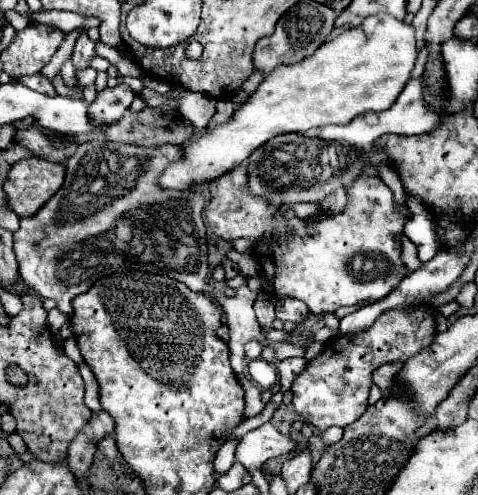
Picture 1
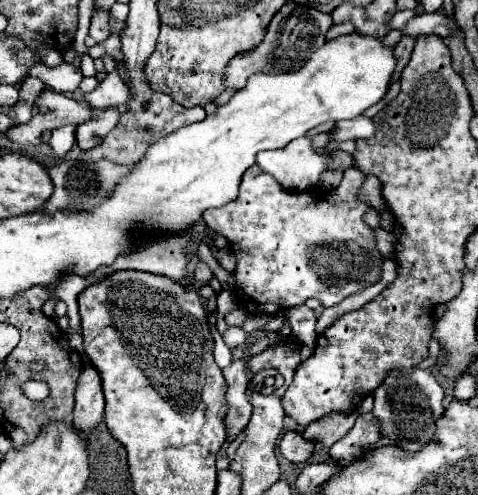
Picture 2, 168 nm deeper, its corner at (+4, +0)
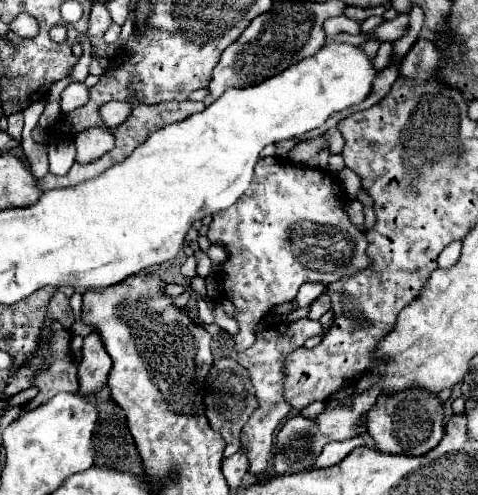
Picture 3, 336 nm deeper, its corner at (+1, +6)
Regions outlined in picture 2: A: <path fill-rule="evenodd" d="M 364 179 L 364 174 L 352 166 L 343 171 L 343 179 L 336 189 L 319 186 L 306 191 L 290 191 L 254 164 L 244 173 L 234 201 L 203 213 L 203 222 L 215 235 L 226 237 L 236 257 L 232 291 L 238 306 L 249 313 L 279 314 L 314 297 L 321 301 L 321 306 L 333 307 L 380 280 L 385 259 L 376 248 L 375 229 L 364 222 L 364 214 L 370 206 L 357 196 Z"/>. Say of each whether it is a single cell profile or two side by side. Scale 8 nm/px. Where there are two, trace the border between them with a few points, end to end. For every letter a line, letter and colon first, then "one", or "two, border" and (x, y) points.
A: one

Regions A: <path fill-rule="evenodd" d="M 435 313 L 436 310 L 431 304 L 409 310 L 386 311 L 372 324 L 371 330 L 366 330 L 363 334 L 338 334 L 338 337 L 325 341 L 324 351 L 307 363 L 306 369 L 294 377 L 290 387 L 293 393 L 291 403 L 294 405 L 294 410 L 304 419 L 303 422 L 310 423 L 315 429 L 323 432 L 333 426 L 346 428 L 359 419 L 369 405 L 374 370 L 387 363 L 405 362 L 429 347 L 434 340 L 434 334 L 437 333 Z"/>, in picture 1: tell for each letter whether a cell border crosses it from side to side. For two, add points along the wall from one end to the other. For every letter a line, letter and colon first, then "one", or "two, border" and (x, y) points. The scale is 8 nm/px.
A: one

